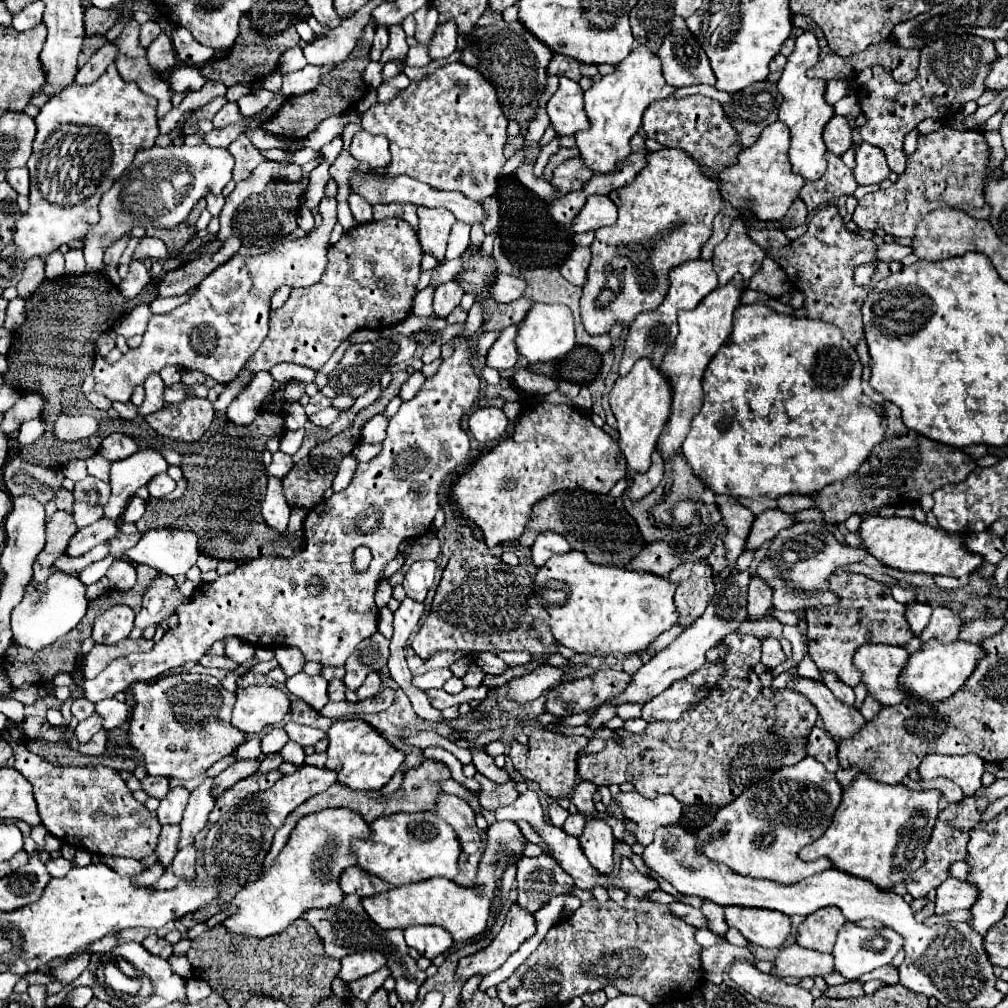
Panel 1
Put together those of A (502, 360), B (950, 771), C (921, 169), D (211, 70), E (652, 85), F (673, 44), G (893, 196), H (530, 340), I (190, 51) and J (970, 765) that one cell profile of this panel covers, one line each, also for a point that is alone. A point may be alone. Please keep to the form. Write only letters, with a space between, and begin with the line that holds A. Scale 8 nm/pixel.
A
B J
C G
D
E
F
H
I

